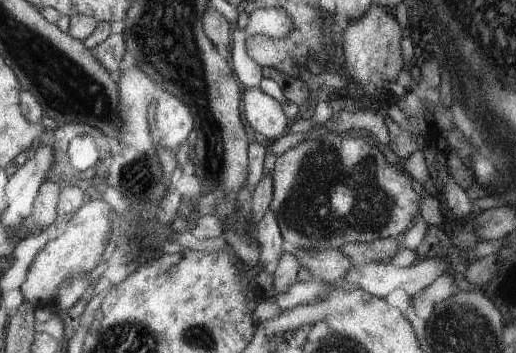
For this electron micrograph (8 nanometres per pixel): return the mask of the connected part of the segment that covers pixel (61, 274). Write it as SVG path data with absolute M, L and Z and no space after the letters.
M102 198L86 201L83 207L72 216L62 233L55 233L51 239L38 250L30 264L25 282L21 285L25 300L37 307L54 306L57 301L60 284L66 278L82 271L91 271L100 264L100 258L106 250L108 238L112 234L112 206Z

